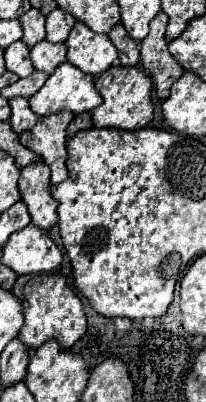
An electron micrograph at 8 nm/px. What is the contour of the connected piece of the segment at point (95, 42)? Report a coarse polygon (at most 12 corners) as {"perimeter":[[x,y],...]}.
{"perimeter":[[74,24],[68,62],[90,76],[106,72],[118,50],[106,34]]}

